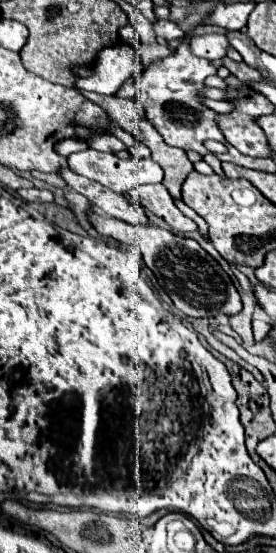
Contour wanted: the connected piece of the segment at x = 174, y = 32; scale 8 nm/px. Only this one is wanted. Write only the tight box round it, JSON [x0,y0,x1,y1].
[154,19,184,41]

